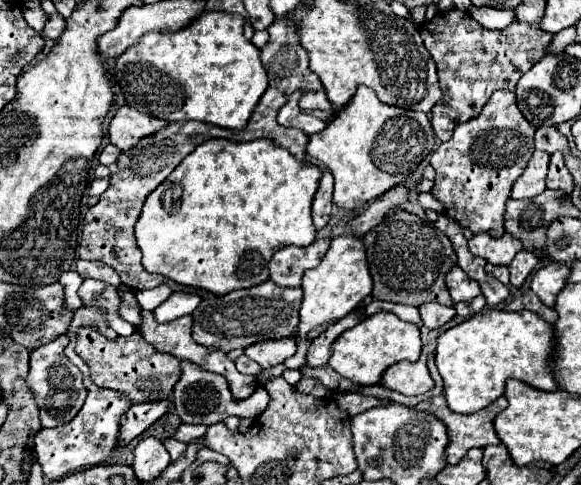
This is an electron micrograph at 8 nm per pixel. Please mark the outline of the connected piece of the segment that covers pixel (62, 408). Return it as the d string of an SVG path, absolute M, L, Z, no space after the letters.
M59 336L57 340L37 348L31 352L31 362L29 362L29 374L27 374L27 384L33 392L35 404L41 414L41 426L43 428L55 428L65 422L69 422L83 406L87 390L83 386L83 378L79 368L65 356L65 346L69 344L67 336Z

